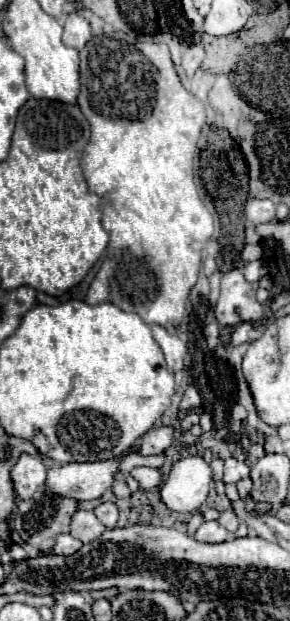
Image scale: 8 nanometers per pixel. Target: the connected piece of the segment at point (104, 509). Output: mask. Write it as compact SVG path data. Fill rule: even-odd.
M102 503L94 509L94 515L108 527L114 529L116 521L118 521L118 507L114 503Z

